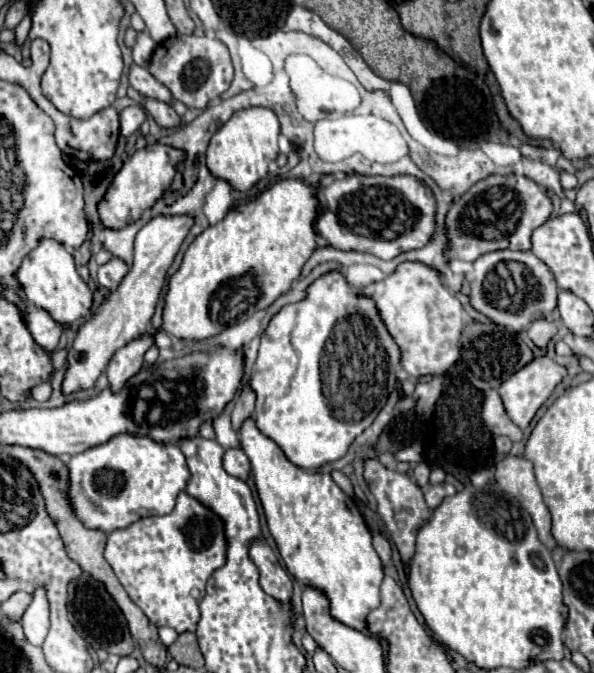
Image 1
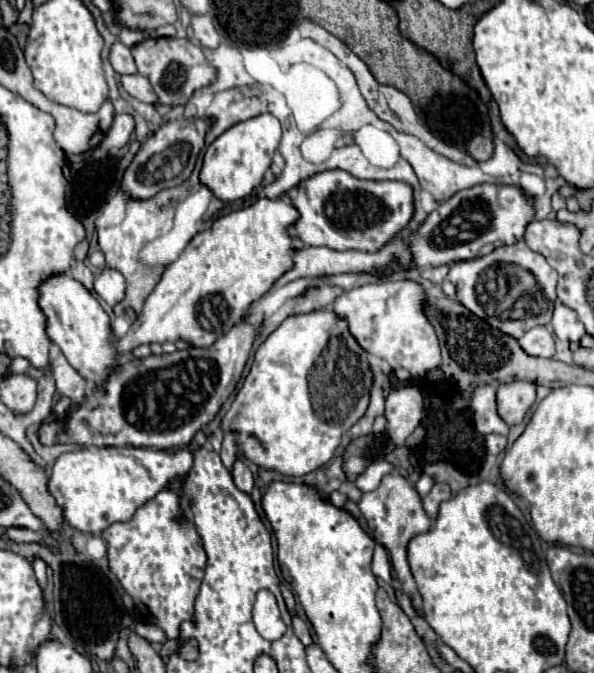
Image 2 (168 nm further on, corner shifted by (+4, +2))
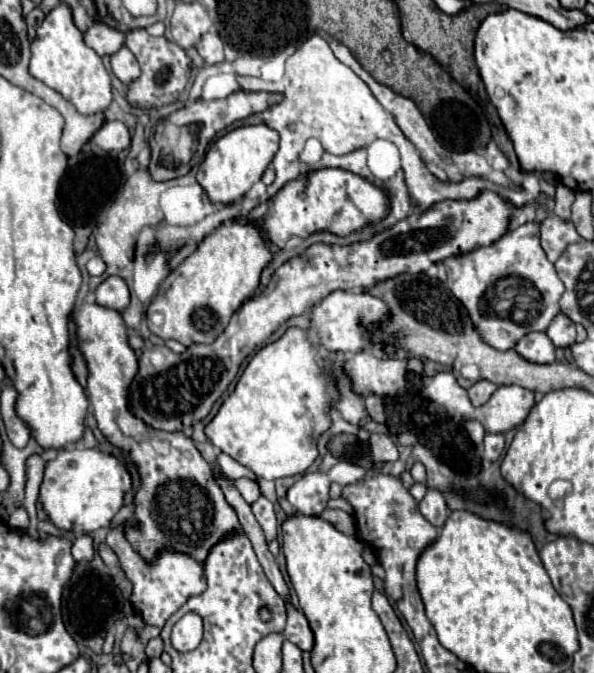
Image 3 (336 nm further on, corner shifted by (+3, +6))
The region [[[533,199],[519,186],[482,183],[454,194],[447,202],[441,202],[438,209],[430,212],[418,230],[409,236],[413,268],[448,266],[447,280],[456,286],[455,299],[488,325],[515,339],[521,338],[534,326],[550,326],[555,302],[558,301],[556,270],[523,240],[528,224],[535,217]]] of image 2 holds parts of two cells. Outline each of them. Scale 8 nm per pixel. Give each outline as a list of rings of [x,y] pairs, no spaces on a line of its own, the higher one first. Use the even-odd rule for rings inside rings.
[[[482,183],[454,194],[447,202],[441,202],[437,210],[430,212],[418,230],[409,236],[409,250],[412,251],[414,258],[413,268],[451,266],[458,261],[473,260],[490,254],[499,246],[520,242],[524,239],[528,224],[533,222],[535,217],[533,199],[519,186],[497,183]]]
[[[525,240],[499,246],[490,254],[458,261],[448,268],[447,280],[456,286],[455,299],[501,333],[519,339],[534,326],[551,325],[558,301],[558,274],[542,254],[527,246]]]

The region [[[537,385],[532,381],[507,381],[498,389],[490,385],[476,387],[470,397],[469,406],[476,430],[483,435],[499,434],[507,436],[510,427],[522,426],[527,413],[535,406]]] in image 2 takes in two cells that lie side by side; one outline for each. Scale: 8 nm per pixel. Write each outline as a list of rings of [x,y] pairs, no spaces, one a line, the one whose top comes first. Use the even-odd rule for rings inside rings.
[[[507,381],[497,389],[497,411],[508,426],[522,426],[527,413],[535,406],[537,385],[532,381]]]
[[[490,385],[476,387],[469,406],[476,430],[483,435],[507,436],[510,427],[497,411],[497,389]]]

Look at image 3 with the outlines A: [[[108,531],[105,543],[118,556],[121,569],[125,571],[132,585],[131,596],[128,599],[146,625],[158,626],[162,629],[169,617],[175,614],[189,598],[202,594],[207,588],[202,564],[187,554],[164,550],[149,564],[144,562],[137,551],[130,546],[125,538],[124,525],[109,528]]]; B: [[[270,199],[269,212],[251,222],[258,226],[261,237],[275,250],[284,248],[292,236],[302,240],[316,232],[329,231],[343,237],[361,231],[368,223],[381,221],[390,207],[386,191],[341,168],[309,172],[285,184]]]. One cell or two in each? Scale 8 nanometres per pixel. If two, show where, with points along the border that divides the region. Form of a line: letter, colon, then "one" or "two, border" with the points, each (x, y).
A: one
B: one

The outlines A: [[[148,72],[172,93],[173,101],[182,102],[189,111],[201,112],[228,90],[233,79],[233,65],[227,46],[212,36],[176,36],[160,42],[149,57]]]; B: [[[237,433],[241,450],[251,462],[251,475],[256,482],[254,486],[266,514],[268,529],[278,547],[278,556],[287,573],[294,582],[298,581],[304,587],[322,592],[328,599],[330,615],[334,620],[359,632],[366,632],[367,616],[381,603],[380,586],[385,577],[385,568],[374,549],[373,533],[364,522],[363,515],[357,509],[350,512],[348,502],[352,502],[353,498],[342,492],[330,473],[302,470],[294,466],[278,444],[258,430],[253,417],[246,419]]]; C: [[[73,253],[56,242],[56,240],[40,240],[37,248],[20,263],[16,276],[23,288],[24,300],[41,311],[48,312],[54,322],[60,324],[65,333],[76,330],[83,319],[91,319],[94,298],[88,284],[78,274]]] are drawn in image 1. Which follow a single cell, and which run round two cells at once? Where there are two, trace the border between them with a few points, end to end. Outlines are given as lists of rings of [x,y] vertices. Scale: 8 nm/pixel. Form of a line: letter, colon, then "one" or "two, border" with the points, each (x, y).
A: one
B: one
C: one

